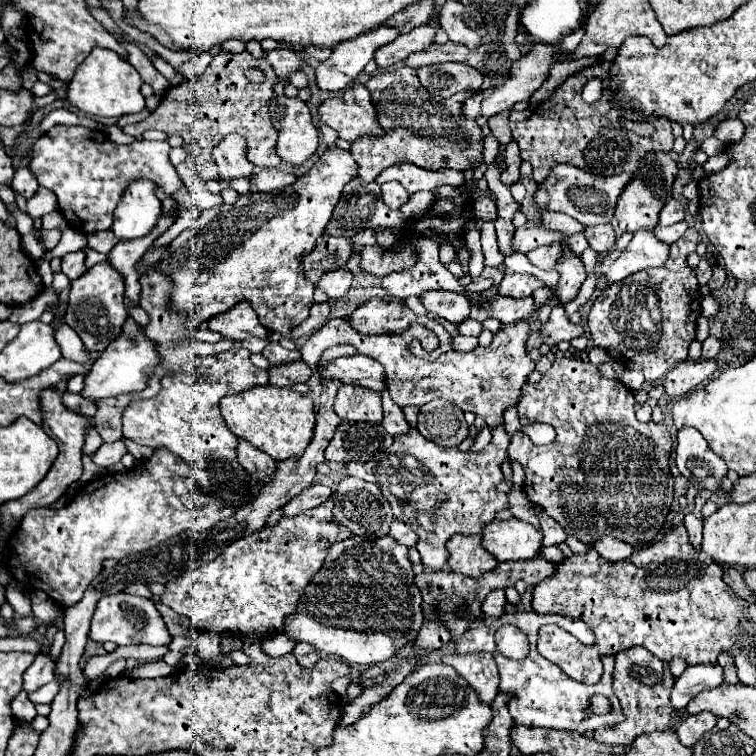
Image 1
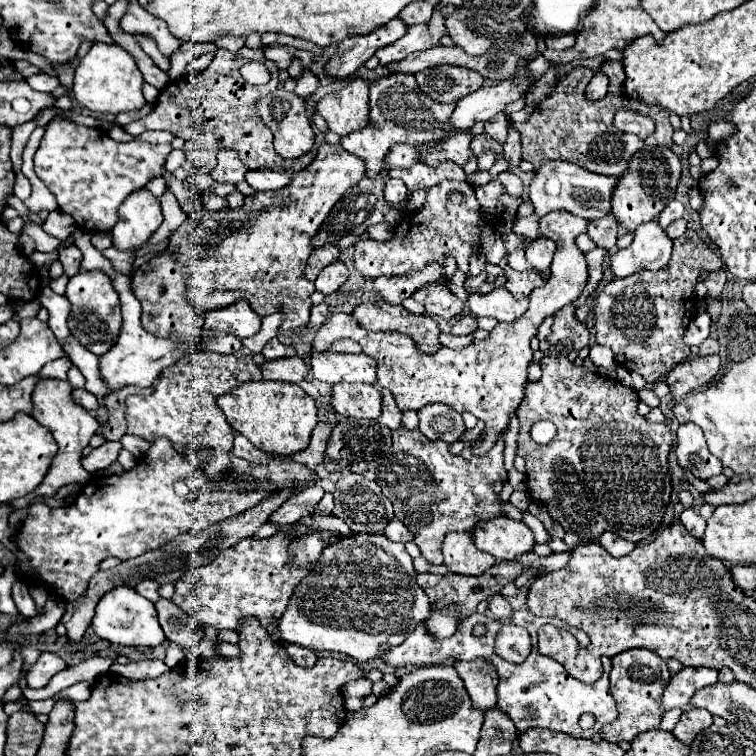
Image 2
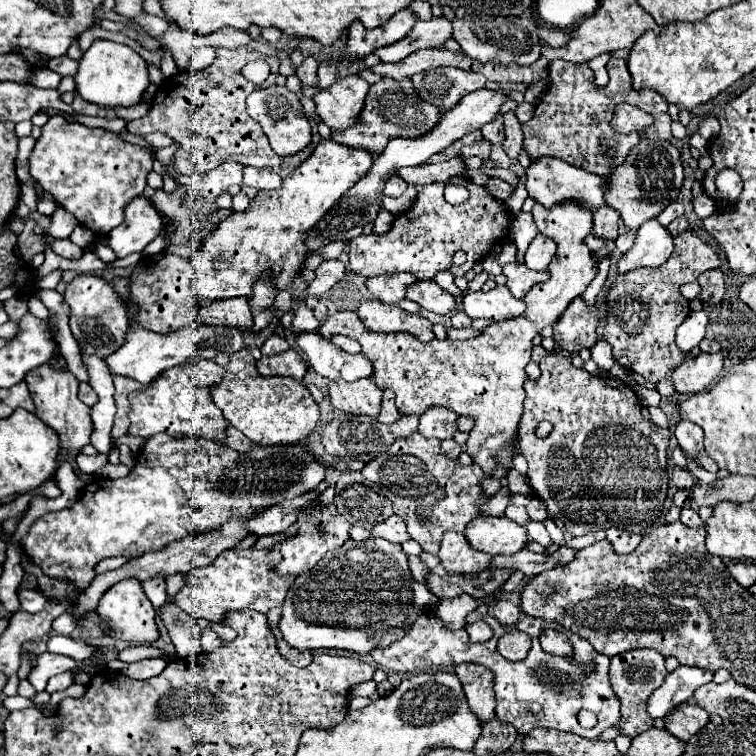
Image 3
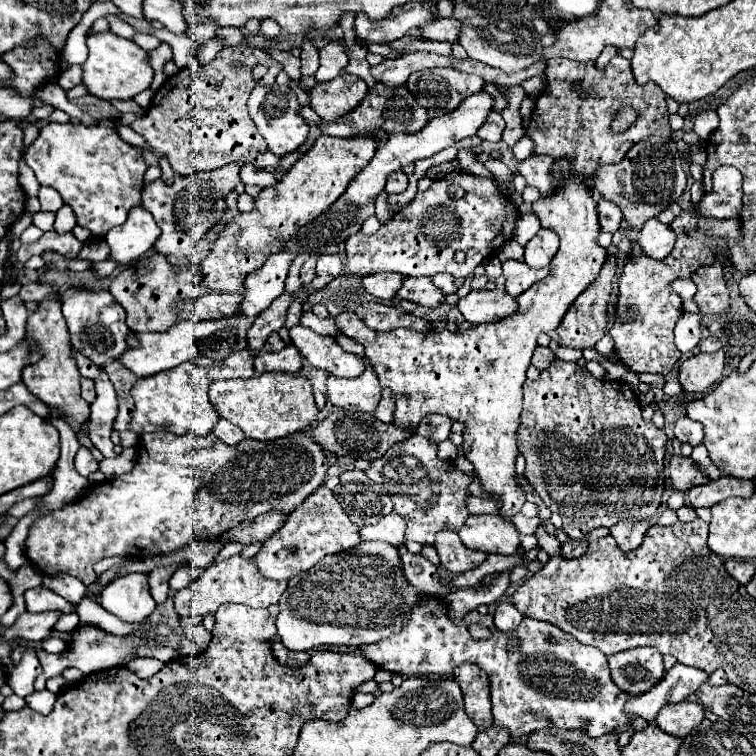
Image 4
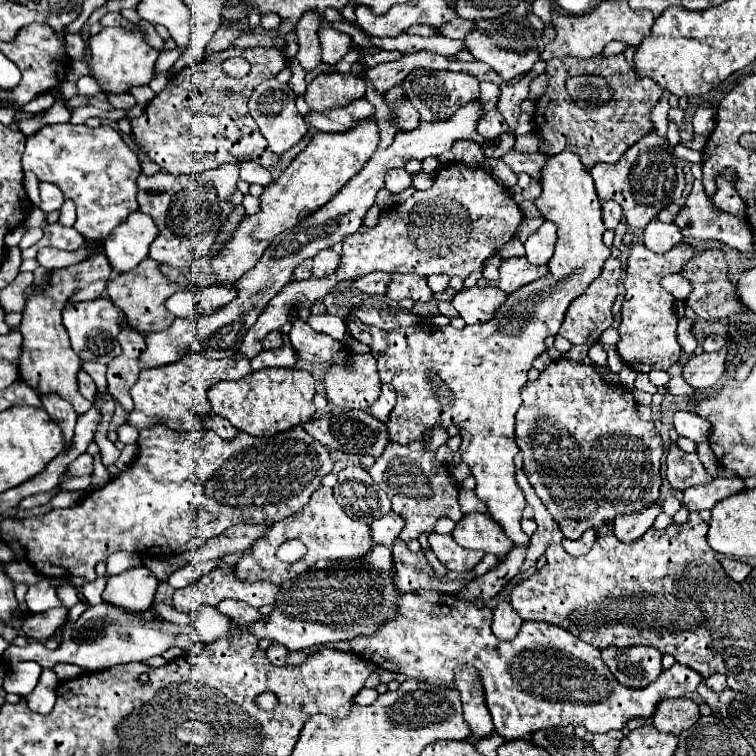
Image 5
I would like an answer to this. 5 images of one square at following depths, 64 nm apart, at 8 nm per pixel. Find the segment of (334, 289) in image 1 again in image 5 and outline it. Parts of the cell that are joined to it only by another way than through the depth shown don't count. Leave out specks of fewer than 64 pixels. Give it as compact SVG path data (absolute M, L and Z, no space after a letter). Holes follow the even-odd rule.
M328 248L328 250L322 250L318 252L314 258L312 258L312 274L318 276L318 278L324 278L328 274L332 274L336 268L338 268L338 254Z

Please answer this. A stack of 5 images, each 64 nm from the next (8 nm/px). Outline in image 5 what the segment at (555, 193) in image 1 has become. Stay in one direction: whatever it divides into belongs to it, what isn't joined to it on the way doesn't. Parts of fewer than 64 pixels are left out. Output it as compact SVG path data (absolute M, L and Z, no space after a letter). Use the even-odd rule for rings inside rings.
M510 148L504 156L502 162L508 164L516 172L528 172L534 180L538 180L538 172L546 162L546 156L542 154L530 154L530 152L518 152L516 148ZM541 217L537 218L524 218L524 220L521 222L520 226L518 227L517 234L518 238L524 242L530 234L533 234L538 230L538 228L542 225L544 222L544 219Z

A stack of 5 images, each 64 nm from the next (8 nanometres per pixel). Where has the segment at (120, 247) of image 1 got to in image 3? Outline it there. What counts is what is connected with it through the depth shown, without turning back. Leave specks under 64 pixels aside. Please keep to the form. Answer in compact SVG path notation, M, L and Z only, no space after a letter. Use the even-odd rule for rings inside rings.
M96 242L96 244L92 246L92 252L96 252L96 256L102 258L104 262L112 262L112 260L116 260L116 256L114 256L114 252L112 252L112 248L110 248L108 244L100 244L100 242Z

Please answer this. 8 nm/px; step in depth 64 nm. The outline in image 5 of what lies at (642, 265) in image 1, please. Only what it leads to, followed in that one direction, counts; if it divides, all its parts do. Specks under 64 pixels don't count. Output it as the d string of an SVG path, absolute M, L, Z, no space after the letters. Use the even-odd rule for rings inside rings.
M654 218L646 226L646 230L644 230L644 246L650 248L650 250L654 250L654 252L658 252L658 254L670 250L672 246L680 244L682 240L684 240L682 230L674 222L664 224L658 218Z

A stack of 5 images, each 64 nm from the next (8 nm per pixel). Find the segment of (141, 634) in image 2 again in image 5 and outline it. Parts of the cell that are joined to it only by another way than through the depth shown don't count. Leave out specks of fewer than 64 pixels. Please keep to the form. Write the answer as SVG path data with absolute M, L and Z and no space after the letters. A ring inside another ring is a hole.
M146 566L130 568L118 576L108 576L104 602L122 606L130 612L144 612L152 606L158 580Z

